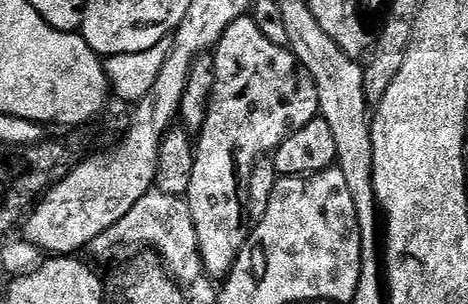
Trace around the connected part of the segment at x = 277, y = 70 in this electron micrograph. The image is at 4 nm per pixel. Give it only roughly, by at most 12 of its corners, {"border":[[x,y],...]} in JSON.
{"border":[[252,16],[223,31],[187,200],[201,268],[250,234],[255,163],[318,116]]}

